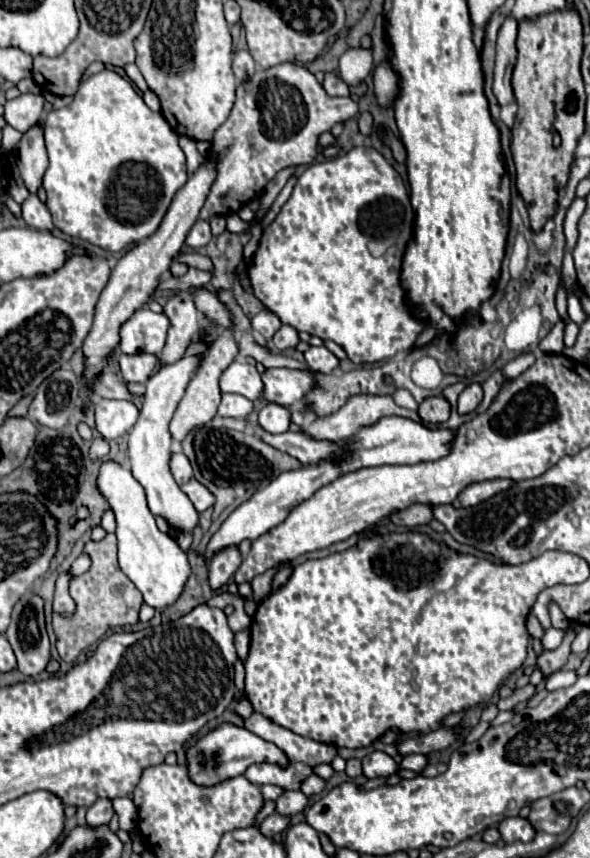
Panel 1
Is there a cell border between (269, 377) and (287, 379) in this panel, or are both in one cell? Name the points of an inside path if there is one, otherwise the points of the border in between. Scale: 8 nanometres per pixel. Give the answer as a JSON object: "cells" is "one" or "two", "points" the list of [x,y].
{"cells":"one","points":[[278,384]]}

